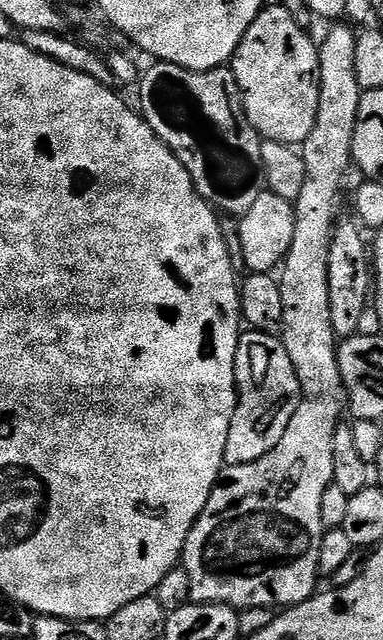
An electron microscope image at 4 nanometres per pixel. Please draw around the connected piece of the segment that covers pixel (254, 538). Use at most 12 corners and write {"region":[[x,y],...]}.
{"region":[[319,48],[278,282],[299,381],[285,436],[224,465],[185,540],[192,602],[290,608],[321,581],[348,409],[329,248],[363,91]]}

